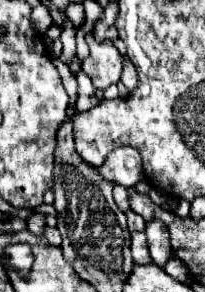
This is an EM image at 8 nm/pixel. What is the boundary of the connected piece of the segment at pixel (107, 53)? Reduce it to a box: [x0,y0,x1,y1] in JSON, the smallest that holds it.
[81,32,123,90]

